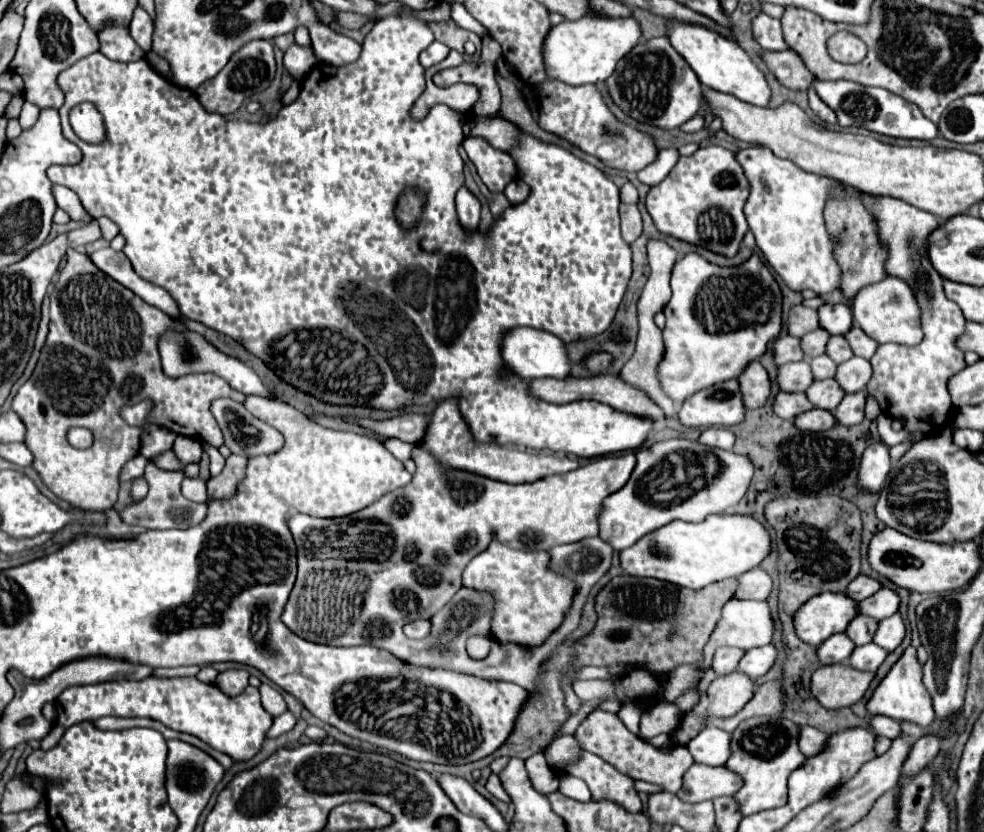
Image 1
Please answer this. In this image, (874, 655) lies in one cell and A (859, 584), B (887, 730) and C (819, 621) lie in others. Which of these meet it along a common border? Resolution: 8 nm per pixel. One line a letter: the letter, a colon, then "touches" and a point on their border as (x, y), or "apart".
A: apart
B: apart
C: apart

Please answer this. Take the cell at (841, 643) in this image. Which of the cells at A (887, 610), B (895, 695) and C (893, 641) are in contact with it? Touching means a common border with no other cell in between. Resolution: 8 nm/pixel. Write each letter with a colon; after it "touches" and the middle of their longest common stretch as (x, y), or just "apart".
A: apart
B: apart
C: apart

